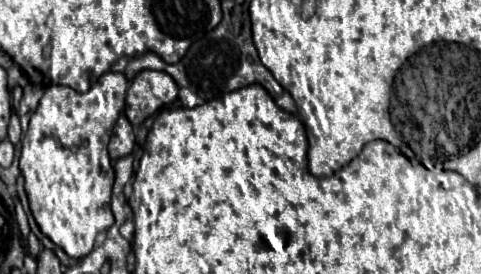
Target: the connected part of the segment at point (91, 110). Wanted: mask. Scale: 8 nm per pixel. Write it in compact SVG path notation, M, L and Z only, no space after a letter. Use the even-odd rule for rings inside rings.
M106 72L98 84L88 92L76 92L68 86L50 86L36 112L30 116L30 128L22 140L22 156L19 167L24 176L24 188L30 200L32 214L40 230L72 258L84 258L92 248L94 240L102 230L108 230L114 224L110 210L110 194L114 184L113 163L108 156L108 143L112 128L124 110L124 98L128 90L128 80L122 72Z

